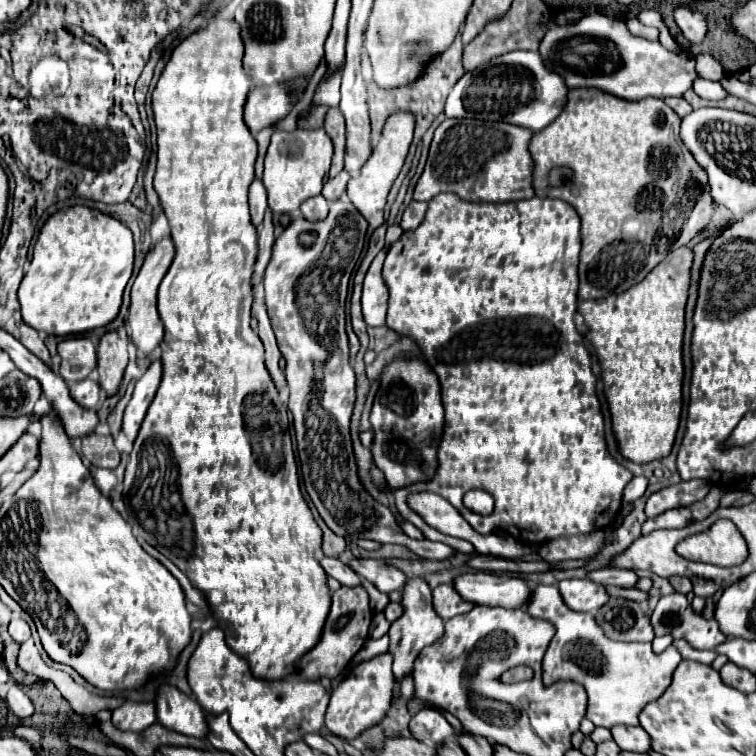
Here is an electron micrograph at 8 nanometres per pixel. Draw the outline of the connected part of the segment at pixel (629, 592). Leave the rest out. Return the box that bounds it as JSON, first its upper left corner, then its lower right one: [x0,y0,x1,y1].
[606,586,649,602]

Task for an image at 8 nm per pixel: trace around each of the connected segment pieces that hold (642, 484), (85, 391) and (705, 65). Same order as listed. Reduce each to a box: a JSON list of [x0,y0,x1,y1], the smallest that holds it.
[[622,475,648,503],[70,379,100,409],[696,55,724,81]]

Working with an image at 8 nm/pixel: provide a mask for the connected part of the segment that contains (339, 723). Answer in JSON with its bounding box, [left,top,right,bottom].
[324,653,394,741]

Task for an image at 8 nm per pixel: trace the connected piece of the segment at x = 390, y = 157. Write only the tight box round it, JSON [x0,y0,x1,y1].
[348,113,414,231]

